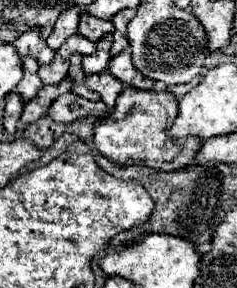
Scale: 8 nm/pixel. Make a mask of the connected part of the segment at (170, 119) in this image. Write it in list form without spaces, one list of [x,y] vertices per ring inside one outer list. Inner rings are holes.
[[[126,88],[126,92],[118,96],[114,112],[96,122],[92,142],[102,156],[106,156],[118,166],[132,166],[138,160],[154,170],[182,170],[194,158],[202,140],[200,138],[176,140],[166,134],[166,128],[170,128],[176,120],[176,110],[178,102],[170,92]]]

